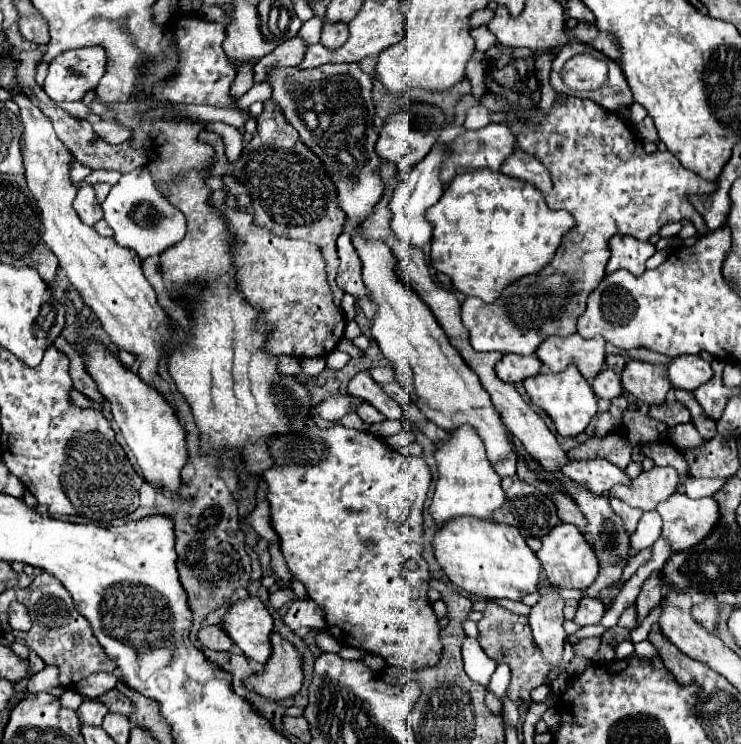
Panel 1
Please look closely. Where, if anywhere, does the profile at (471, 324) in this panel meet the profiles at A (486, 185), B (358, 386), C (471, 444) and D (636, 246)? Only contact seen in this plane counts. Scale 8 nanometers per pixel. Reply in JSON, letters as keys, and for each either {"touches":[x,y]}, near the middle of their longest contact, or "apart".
{"A":{"touches":[543,265]},"B":"apart","C":"apart","D":{"touches":[610,250]}}

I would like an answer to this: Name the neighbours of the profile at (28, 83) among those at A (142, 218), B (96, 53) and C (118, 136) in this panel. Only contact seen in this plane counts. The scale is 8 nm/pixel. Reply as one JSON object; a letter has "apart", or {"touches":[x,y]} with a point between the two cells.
{"A":{"touches":[134,168]},"B":{"touches":[49,96]},"C":{"touches":[106,140]}}

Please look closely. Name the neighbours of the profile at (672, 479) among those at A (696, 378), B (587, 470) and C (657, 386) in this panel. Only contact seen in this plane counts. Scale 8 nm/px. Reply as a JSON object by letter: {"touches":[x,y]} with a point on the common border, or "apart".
{"A":"apart","B":{"touches":[620,486]},"C":"apart"}

